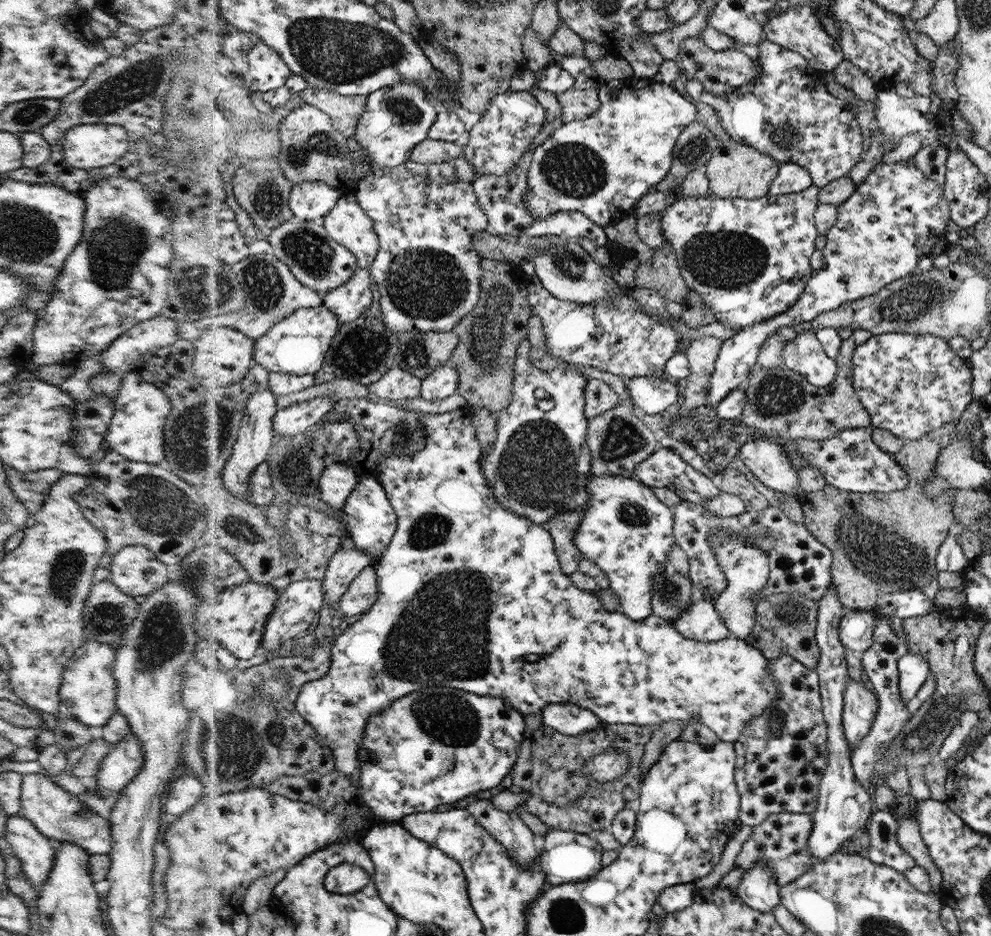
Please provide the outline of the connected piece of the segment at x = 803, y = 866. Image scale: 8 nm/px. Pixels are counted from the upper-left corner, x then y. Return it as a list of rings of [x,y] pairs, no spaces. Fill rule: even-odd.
[[[778,813],[766,817],[759,825],[753,828],[751,838],[748,838],[736,858],[735,866],[719,882],[720,888],[737,894],[737,886],[752,865],[762,863],[775,871],[779,886],[800,880],[801,876],[818,861],[808,853],[808,841],[813,827],[813,817],[804,813]]]

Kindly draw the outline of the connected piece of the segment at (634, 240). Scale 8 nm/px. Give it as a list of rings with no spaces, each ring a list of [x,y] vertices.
[[[635,216],[616,221],[603,227],[612,242],[621,243],[626,249],[636,254],[640,263],[646,264],[652,260],[652,250],[642,243],[636,231]]]

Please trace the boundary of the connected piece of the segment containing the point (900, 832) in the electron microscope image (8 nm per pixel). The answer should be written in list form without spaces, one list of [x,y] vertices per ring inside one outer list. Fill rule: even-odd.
[[[901,816],[896,819],[898,821],[896,833],[898,844],[910,857],[914,858],[916,866],[927,870],[931,880],[931,889],[934,893],[937,893],[942,886],[943,876],[928,853],[928,848],[919,831],[918,821],[915,817],[907,816]]]

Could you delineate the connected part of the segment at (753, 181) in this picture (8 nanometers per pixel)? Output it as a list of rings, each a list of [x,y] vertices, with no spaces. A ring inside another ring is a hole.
[[[691,102],[696,106],[696,118],[702,122],[714,133],[717,138],[717,147],[714,149],[711,159],[705,164],[704,173],[709,180],[708,195],[714,198],[762,198],[769,194],[772,181],[775,180],[779,172],[778,159],[772,158],[770,154],[764,154],[763,151],[756,150],[755,147],[746,146],[743,143],[736,142],[730,134],[724,132],[719,118],[713,112],[713,109],[706,109],[703,102]]]

